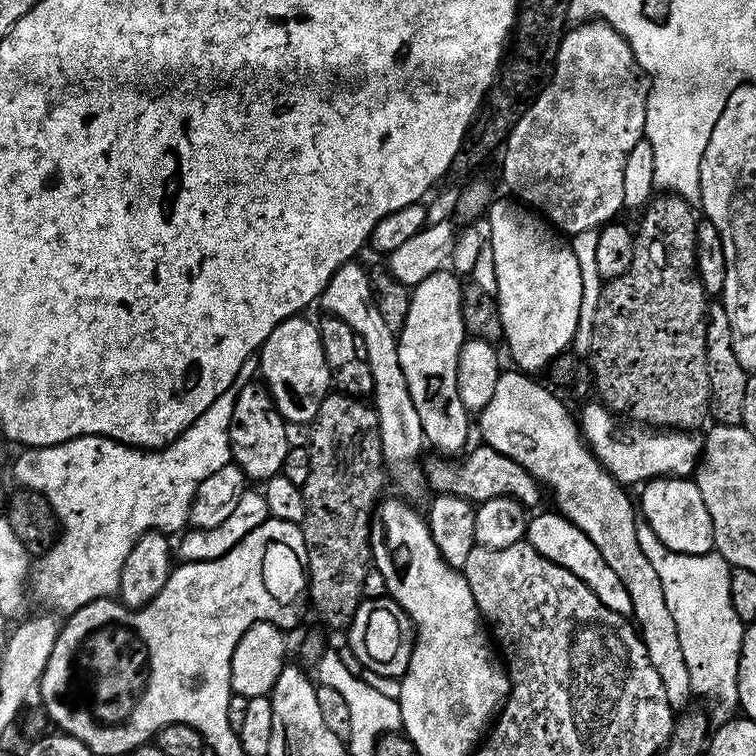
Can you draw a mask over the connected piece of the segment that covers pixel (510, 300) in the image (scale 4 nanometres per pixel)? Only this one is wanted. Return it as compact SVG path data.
M528 210L520 211L524 212L512 212L504 220L504 253L501 251L496 258L498 290L495 297L500 305L502 340L512 351L512 360L516 363L513 365L525 374L540 374L573 347L582 314L582 266L571 243L547 220Z

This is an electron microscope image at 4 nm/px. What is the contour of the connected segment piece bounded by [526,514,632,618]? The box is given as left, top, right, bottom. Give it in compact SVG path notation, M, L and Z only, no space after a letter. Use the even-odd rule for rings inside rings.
M559 514L540 516L536 521L533 519L528 526L526 543L542 558L562 566L562 570L570 570L574 578L578 578L586 587L594 590L594 594L598 594L600 601L611 612L622 618L632 616L632 599L630 594L626 594L626 586L622 586L618 574L614 574L614 570L606 566L606 558L598 554L598 546L594 546L594 542L590 542L590 538L586 538L586 534L578 531L569 520Z

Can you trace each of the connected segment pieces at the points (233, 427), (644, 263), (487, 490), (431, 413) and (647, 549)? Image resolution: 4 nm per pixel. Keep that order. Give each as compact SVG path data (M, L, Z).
M263 387L256 388L245 396L237 395L228 437L232 443L232 459L249 481L267 482L283 473L290 447L288 431L289 425L280 416L276 403Z
M664 194L664 197L653 199L643 213L644 221L641 222L641 232L636 236L636 249L634 250L634 262L632 269L622 278L609 280L601 287L600 301L598 302L598 314L594 314L594 342L592 343L592 355L590 363L600 379L600 396L605 408L617 417L629 416L631 423L636 426L647 426L652 430L675 430L678 432L695 433L710 420L710 401L712 399L712 387L708 381L708 351L706 350L706 330L708 329L707 315L710 311L710 297L700 285L696 274L696 238L698 235L698 223L696 224L696 212L688 205L687 199L676 194Z
M487 446L473 447L463 457L461 464L443 464L440 460L432 460L426 464L426 484L433 493L442 496L457 496L469 500L474 506L490 502L494 498L510 498L516 500L526 510L532 510L546 500L545 489L518 462L498 454L498 450Z
M447 271L436 272L415 288L410 314L406 326L398 334L398 343L402 374L406 374L406 386L410 386L410 398L414 398L418 418L422 418L425 441L440 452L463 453L469 447L470 413L460 404L458 394L458 362L466 333L464 294L461 281L455 275Z
M638 523L638 542L642 542L642 554L650 558L650 566L658 570L658 578L662 580L662 590L666 598L666 606L674 616L674 626L678 632L678 642L682 646L682 658L686 660L689 670L690 686L697 696L718 698L718 707L712 710L712 722L715 727L723 727L732 716L732 711L739 709L738 674L740 673L740 651L744 645L746 626L734 614L734 602L730 602L730 578L732 565L720 555L683 556L672 552L660 541L648 524Z

